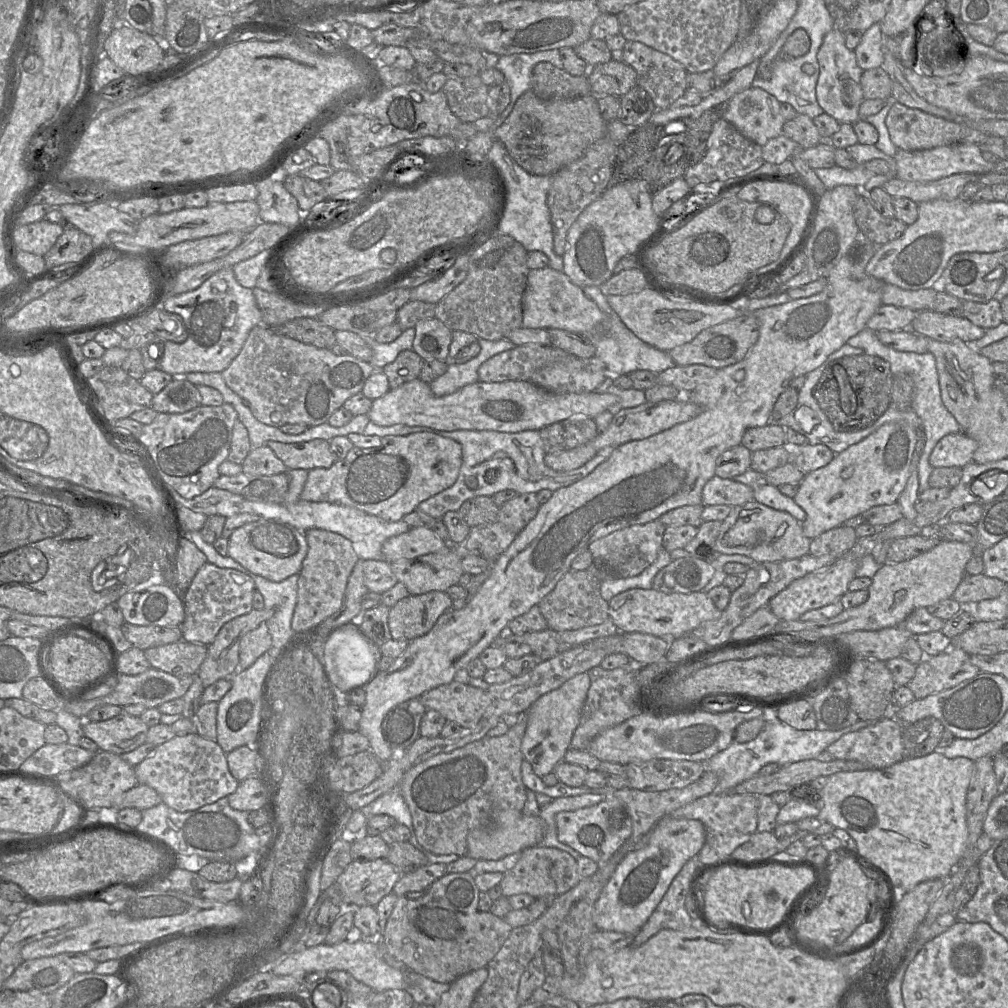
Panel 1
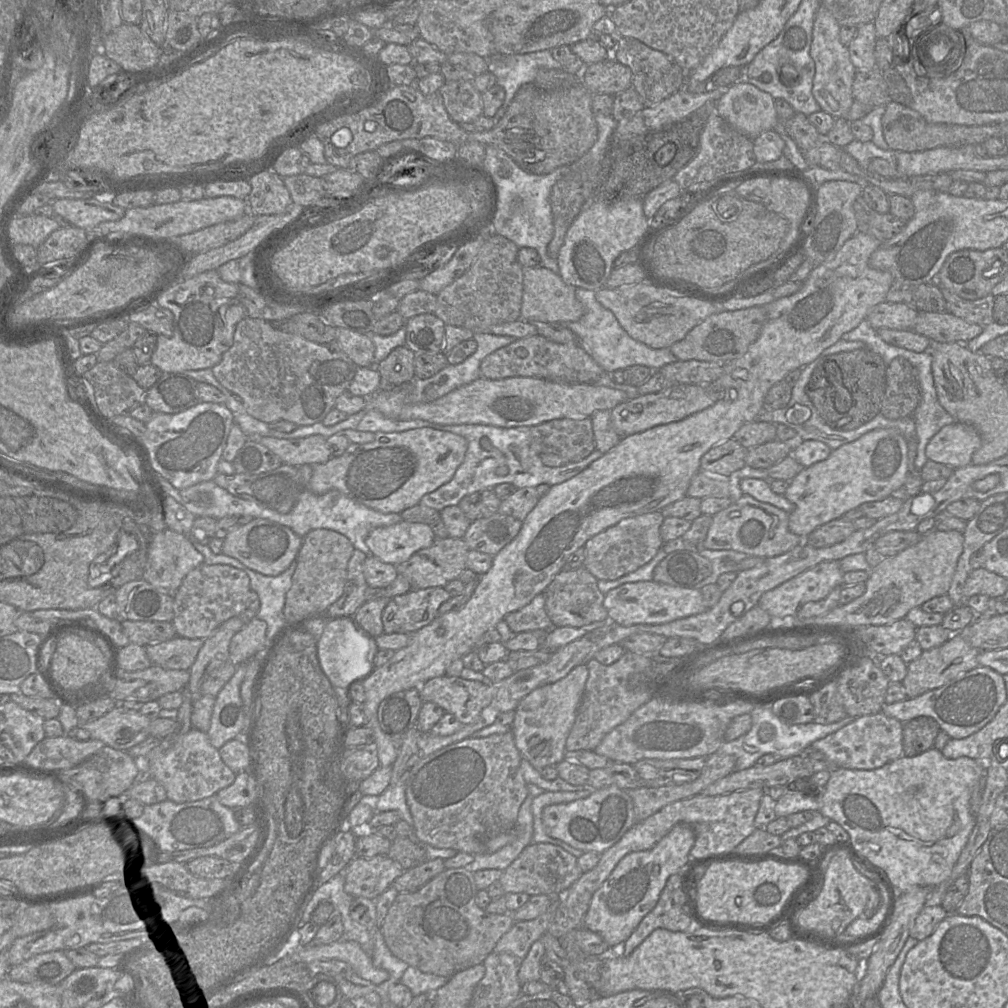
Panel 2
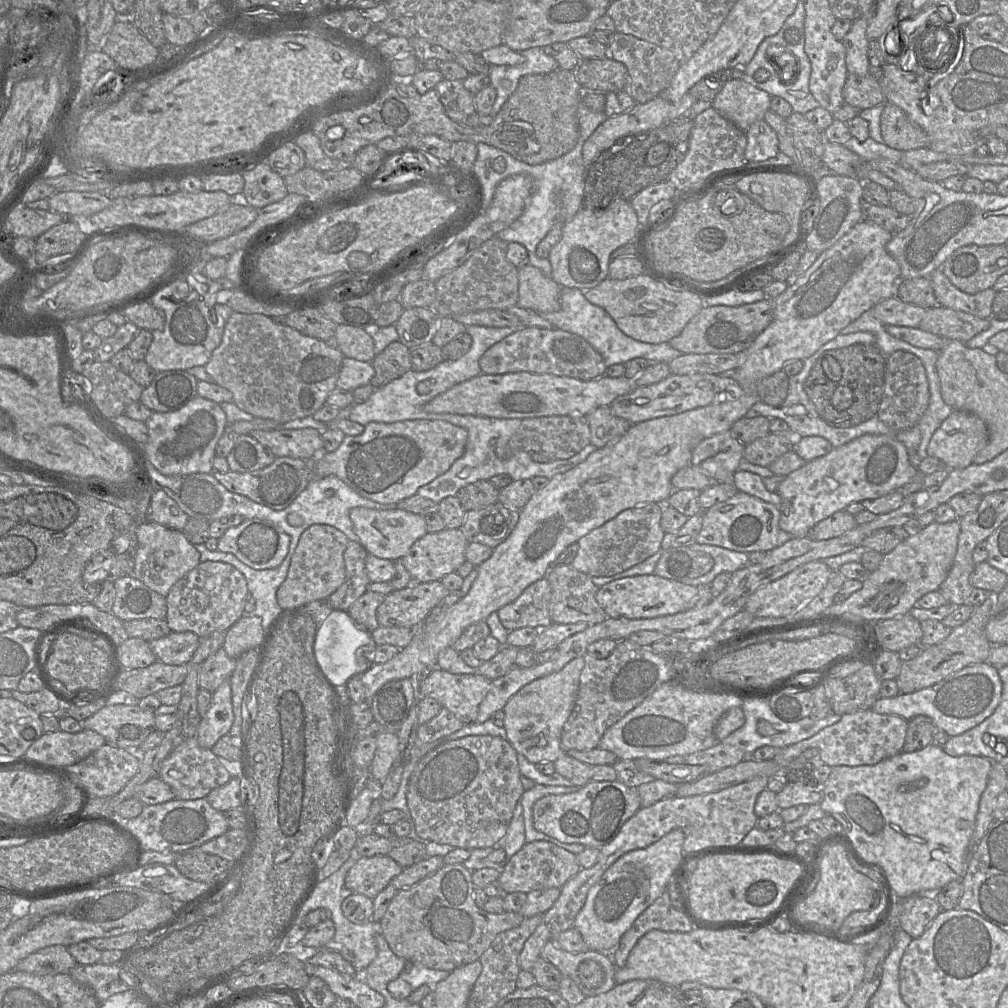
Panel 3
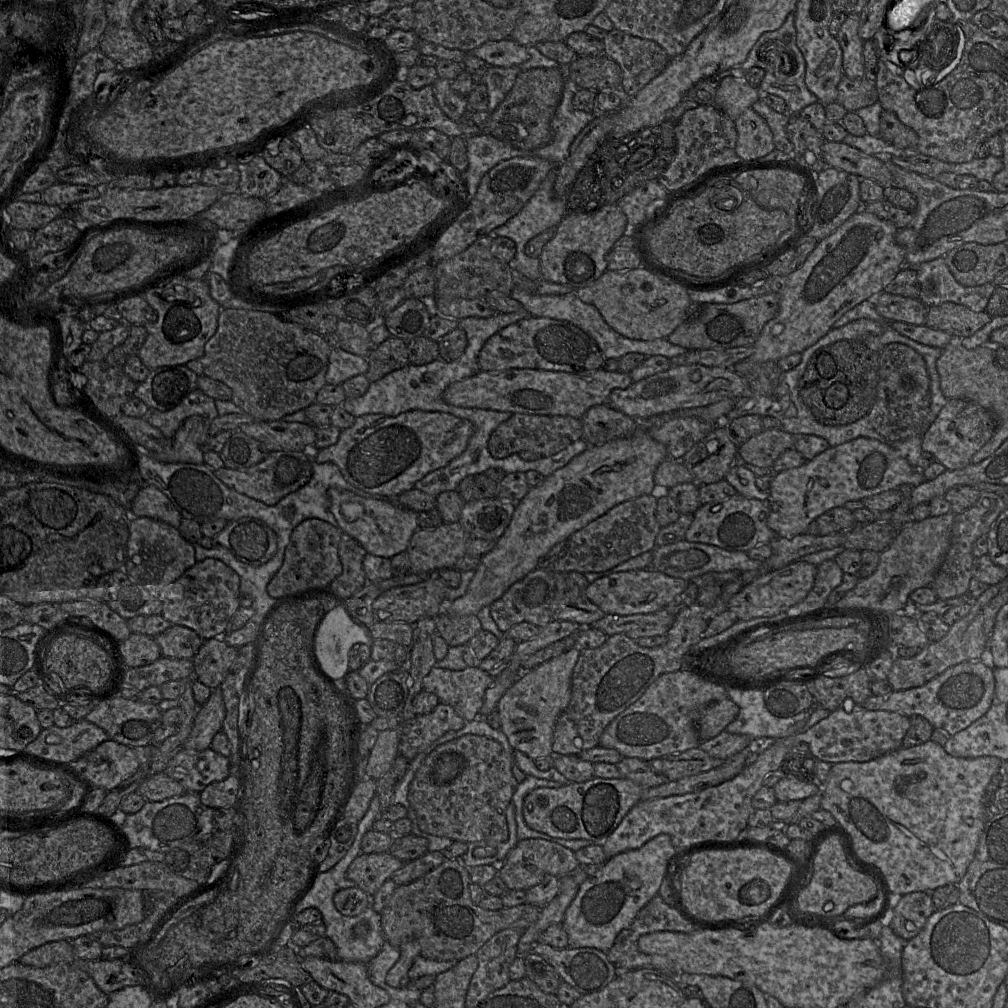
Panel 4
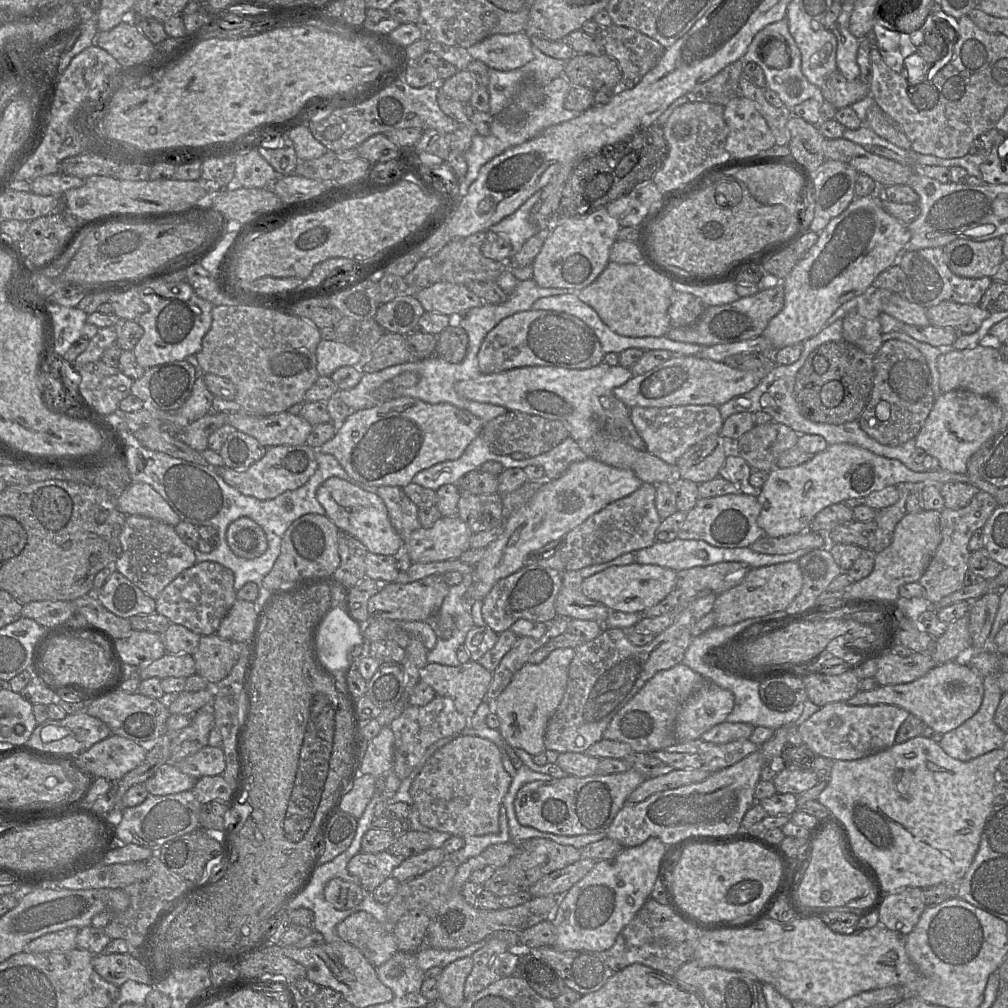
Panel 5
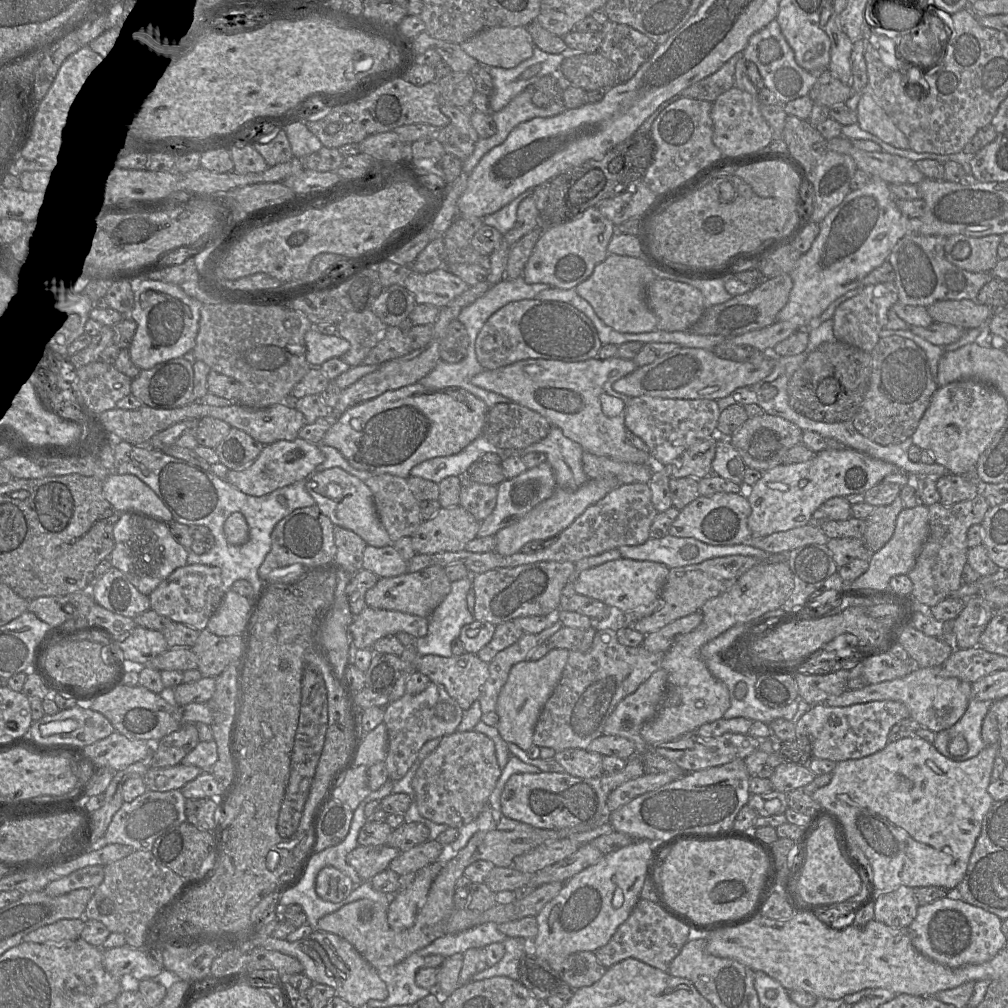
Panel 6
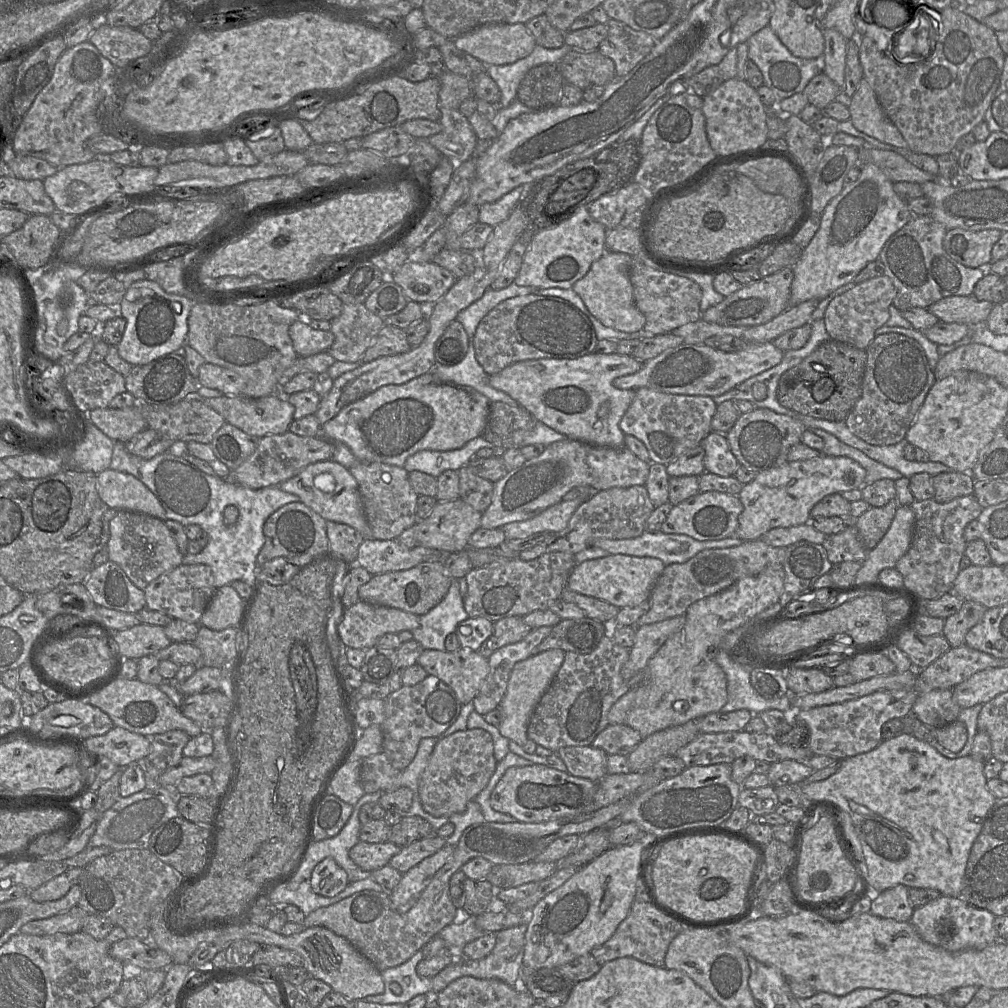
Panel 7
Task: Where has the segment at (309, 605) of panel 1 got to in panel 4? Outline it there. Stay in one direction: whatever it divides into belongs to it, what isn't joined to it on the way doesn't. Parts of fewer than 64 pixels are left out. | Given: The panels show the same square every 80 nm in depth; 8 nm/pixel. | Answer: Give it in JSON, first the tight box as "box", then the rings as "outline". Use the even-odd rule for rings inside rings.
{"box":[267,518,343,601],"outline":[[[309,518],[299,523],[291,533],[282,566],[267,585],[269,595],[280,601],[302,594],[316,596],[320,591],[327,590],[343,571],[339,557],[342,534],[338,526],[321,519]]]}

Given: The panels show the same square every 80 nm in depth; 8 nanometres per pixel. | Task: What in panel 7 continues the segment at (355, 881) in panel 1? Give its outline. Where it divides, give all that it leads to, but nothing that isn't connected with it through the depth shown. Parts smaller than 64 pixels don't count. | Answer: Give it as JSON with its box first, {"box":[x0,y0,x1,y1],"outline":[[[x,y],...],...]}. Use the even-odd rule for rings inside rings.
{"box":[349,840,401,872],"outline":[[[360,840],[350,849],[349,856],[358,867],[373,872],[388,865],[401,848],[391,841],[369,843]]]}

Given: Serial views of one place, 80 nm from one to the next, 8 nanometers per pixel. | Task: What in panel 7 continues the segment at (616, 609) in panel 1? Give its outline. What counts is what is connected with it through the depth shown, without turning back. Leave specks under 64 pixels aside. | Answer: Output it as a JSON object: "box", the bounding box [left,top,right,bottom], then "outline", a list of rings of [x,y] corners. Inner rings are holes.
{"box":[566,553,664,609],"outline":[[[610,553],[602,558],[576,564],[568,577],[566,587],[577,593],[604,600],[619,609],[634,607],[649,599],[664,568],[663,562],[657,558]]]}

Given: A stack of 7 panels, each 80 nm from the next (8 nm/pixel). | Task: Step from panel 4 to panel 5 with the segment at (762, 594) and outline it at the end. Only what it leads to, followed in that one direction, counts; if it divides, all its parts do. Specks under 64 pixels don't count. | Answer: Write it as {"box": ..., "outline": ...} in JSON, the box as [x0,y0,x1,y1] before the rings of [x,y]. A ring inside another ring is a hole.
{"box":[712,561,803,627],"outline":[[[797,561],[751,568],[738,585],[716,595],[712,609],[716,627],[731,626],[751,618],[766,618],[763,616],[785,611],[800,593],[802,584],[803,577]]]}

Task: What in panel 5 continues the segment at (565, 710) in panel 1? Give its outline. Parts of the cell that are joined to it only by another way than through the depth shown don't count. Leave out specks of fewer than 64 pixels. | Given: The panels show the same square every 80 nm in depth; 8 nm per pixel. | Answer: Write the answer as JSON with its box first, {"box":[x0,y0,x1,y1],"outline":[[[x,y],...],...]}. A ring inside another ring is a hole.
{"box":[494,648,574,756],"outline":[[[573,648],[556,649],[539,664],[526,663],[496,699],[494,713],[500,721],[498,730],[513,749],[523,749],[532,756],[546,751],[547,724],[565,694],[569,665],[574,655]]]}

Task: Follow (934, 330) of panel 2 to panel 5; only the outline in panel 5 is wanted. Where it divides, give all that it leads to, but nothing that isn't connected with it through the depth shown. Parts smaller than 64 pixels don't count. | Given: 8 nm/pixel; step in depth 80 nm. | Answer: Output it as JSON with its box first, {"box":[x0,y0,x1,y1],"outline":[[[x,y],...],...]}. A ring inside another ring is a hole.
{"box":[926,301,992,334],"outline":[[[942,301],[926,309],[930,325],[952,327],[959,334],[971,334],[992,314],[976,304]]]}

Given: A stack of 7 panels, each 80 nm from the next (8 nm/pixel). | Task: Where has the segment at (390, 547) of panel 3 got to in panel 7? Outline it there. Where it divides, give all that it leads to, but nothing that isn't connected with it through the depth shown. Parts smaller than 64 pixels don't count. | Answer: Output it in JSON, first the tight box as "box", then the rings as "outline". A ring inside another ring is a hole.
{"box":[277,459,373,538],"outline":[[[329,459],[305,467],[296,476],[277,485],[281,490],[297,495],[301,502],[327,521],[347,524],[364,538],[373,538],[367,522],[358,483],[349,469]]]}

